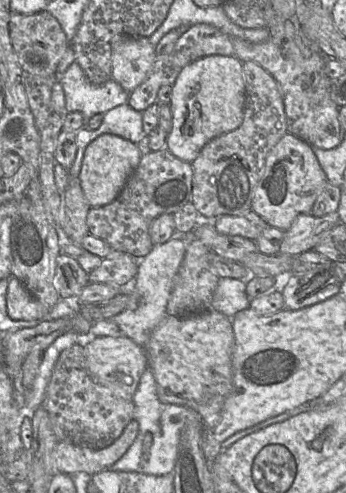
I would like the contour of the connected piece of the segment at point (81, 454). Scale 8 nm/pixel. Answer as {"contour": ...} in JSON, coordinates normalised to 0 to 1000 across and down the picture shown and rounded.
{"contour":[[[384,850],[324,901],[295,911],[266,911],[171,895],[150,917],[156,959],[208,963],[246,957],[272,963],[312,951],[338,937],[390,895],[402,874],[399,856]]]}

